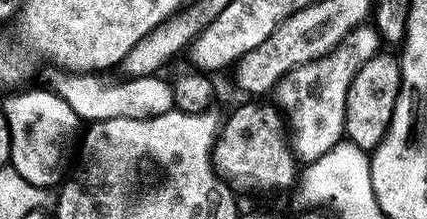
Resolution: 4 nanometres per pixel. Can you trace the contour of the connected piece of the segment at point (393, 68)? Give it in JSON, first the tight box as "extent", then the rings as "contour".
{"extent":[344,52,401,152],"contour":[[[378,52],[373,58],[367,60],[351,80],[350,90],[346,94],[346,114],[344,137],[359,149],[372,152],[385,138],[389,131],[391,116],[395,112],[395,100],[399,96],[401,87],[401,63]]]}

